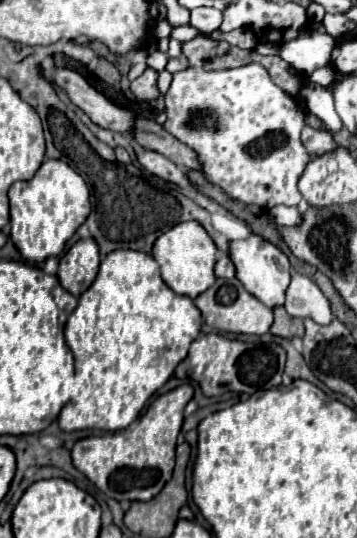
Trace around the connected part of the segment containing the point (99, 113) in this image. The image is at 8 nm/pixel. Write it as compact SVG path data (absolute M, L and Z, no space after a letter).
M40 66L40 72L46 80L60 86L68 94L68 98L78 108L82 108L90 116L90 120L96 122L98 126L118 130L124 134L132 132L134 114L130 110L112 104L104 94L96 92L78 72L70 68L44 68L44 66Z

